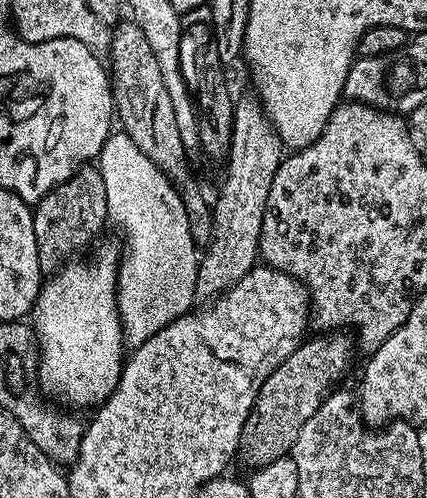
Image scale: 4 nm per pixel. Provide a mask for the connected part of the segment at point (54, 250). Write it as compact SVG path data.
M99 166L79 167L69 179L50 189L46 197L42 197L34 204L32 220L34 241L38 241L40 270L44 273L55 272L61 266L60 255L68 257L74 254L87 239L94 238L103 229L104 223L109 222L106 181L102 181Z

